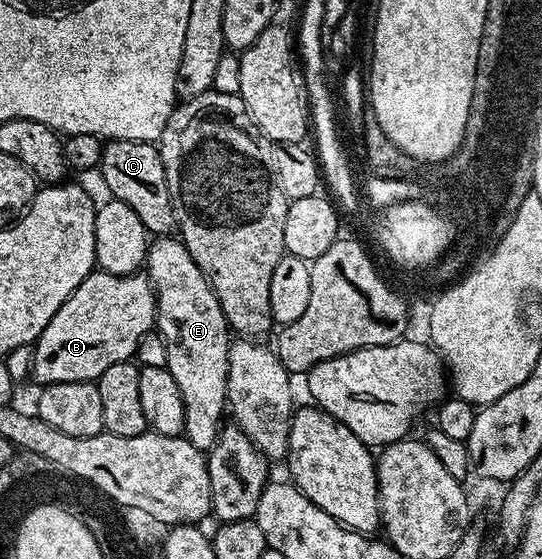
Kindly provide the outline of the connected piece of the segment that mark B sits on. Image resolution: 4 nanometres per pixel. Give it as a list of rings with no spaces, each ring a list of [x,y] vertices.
[[[93,272],[87,279],[69,297],[65,300],[65,304],[61,304],[61,308],[57,308],[57,312],[53,316],[53,320],[49,320],[49,324],[45,324],[45,328],[41,332],[41,336],[33,343],[33,353],[31,355],[31,372],[30,377],[36,378],[39,384],[48,382],[95,382],[105,372],[105,368],[110,368],[112,364],[121,364],[122,362],[134,359],[139,349],[139,341],[141,336],[152,333],[155,326],[155,290],[151,287],[151,280],[146,273],[138,274],[105,274],[102,272]]]

